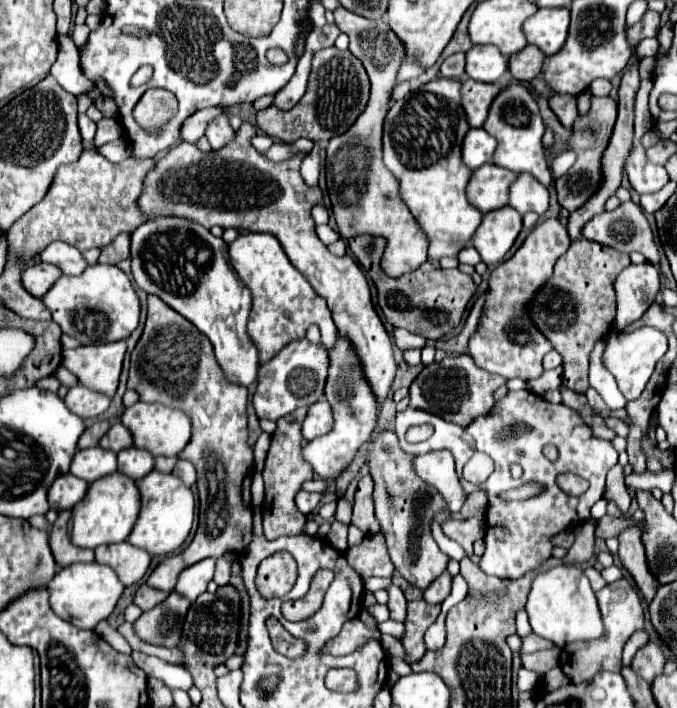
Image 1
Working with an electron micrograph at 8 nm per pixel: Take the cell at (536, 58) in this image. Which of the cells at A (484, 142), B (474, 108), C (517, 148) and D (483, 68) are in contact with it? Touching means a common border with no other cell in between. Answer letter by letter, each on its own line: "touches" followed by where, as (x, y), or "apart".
A: apart
B: apart
C: touches (520, 82)
D: touches (507, 65)

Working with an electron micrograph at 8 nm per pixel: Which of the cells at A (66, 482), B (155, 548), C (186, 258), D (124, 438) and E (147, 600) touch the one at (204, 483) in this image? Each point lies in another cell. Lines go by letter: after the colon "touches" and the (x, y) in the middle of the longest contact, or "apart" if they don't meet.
A: apart
B: touches (171, 554)
C: touches (204, 335)
D: apart
E: touches (156, 588)

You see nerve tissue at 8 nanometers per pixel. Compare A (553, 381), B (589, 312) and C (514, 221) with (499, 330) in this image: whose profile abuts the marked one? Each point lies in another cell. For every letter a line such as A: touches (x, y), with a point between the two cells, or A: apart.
A: touches (535, 377)
B: touches (536, 296)
C: touches (496, 264)

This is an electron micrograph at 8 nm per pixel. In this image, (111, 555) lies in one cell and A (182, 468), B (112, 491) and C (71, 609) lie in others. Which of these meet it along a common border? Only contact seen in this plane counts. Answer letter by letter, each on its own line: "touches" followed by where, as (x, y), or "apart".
A: apart
B: touches (110, 543)
C: touches (114, 572)

